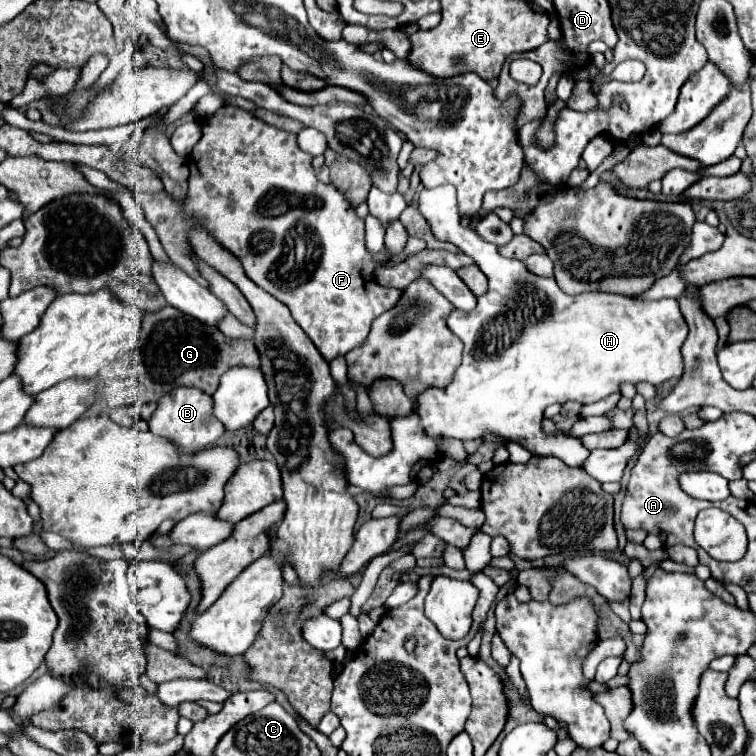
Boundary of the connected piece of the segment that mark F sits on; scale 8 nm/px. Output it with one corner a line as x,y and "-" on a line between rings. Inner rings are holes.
221,107
217,113
213,113
211,117
207,117
207,119
203,121
203,137
201,137
199,143
193,147
193,153
191,153
191,157
189,157
189,161
187,161
187,165
189,165
189,199
185,201
185,205
183,205
183,209
181,209
181,211
185,211
185,213
179,213
177,201
173,201
173,199
167,197
165,193
161,193
161,195
133,193
133,197
135,197
137,203
143,207
143,213
145,213
145,217
147,217
147,221
155,227
155,231
157,231
157,235
159,235
159,239
161,239
165,251
167,251
167,255
171,257
171,261
175,261
175,265
177,265
179,269
183,269
187,275
195,277
195,281
207,287
207,281
199,275
199,271
195,269
193,261
191,261
191,257
189,257
189,255
191,255
191,245
187,243
187,219
185,219
185,217
187,217
187,213
189,213
189,215
193,215
193,217
205,221
207,231
209,231
225,249
229,249
231,253
235,253
235,255
241,259
241,263
243,263
243,267
245,267
245,273
247,273
259,287
263,287
267,293
271,293
273,297
277,297
279,301
283,301
283,303
289,307
289,311
291,311
293,319
297,321
297,325
303,327
303,331
309,335
309,339
315,343
315,347
319,349
319,353
321,353
321,355
327,359
327,363
329,363
329,361
333,361
333,359
339,357
339,355
349,353
349,351
355,349
357,345
363,345
363,341
365,341
367,335
369,335
371,321
373,321
375,317
379,317
381,313
393,309
393,305
397,305
397,301
399,301
399,297
402,296
403,291
396,288
383,287
373,280
371,275
373,275
373,269
375,269
375,261
379,261
379,259
389,259
391,255
389,255
385,249
383,249
379,255
373,255
373,253
369,253
369,251
365,249
365,241
363,241
365,227
363,227
363,221
355,215
355,209
351,209
351,205
347,205
347,199
345,199
333,185
323,185
323,183
315,177
313,167
311,167
311,161
313,161
311,155
307,155
307,153
303,153
303,151
299,149
295,135
289,135
287,131
281,131
281,129
275,129
275,127
271,127
271,125
265,125
265,123
263,123
261,119
257,119
251,111
237,109
237,107
-
261,231
267,233
267,241
269,241
267,245
269,245
269,249
265,249
263,253
257,253
257,251
253,249
253,245
251,245
251,239
253,239
255,233
261,233

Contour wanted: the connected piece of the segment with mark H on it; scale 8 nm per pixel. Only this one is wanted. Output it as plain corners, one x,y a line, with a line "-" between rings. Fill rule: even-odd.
451,185
423,189
419,195
419,211
429,221
433,235
441,241
455,243
463,253
475,259
477,267
487,275
489,289
485,295
477,299
477,307
469,313
451,311
447,317
447,327
453,335
457,335
463,345
463,363
455,371
453,381
447,387
429,387
417,397
415,409
405,417
389,417
391,433
393,433
393,449
383,457
371,457
359,449
353,441
351,429
333,429
329,431
331,447
343,457
345,479
349,485
361,487
371,495
381,495
389,499
389,489
395,485
409,485
417,479
417,473
439,459
441,439
459,439
459,441
475,441
485,435
495,435
505,441
519,443
531,455
537,457
559,457
571,467
581,467
587,459
587,449
579,438
566,434
549,435
541,427
543,411
551,403
579,401
579,403
595,403
615,391
619,391
619,383
629,381
649,381
651,385
659,385
663,381
679,379
683,369
681,365
681,345
687,337
687,323
679,311
679,303
675,299
661,301
637,301
625,295
613,293
579,293
567,295
559,289
553,277
537,277
525,269
525,265
517,259
507,259
499,255
497,245
485,241
475,229
461,227
457,197
-
505,335
511,339
509,347
505,347

